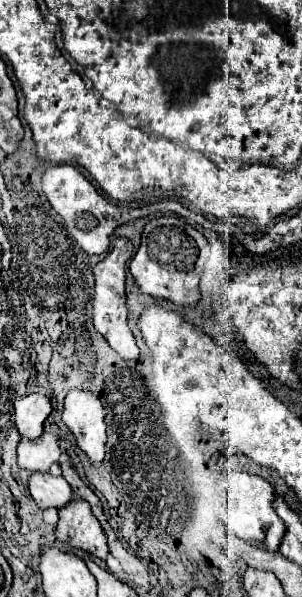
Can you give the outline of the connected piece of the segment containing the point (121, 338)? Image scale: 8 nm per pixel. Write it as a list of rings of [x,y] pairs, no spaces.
[[[115,237],[113,249],[93,267],[95,275],[95,297],[93,297],[93,325],[107,339],[107,343],[123,357],[135,359],[139,349],[135,345],[135,337],[127,325],[127,307],[125,307],[125,269],[127,261],[133,255],[133,245],[125,237]]]

